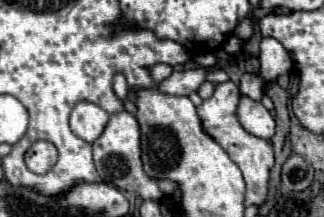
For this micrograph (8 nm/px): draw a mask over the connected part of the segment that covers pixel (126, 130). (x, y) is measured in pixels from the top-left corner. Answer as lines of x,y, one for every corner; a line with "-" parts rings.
121,111
121,113
115,113
109,117
109,123
107,123
103,135
93,143
93,159
95,159
95,167
99,169
99,175
103,177
103,181
107,185
115,185
121,191
137,193
143,199
151,199
151,201
161,199
161,191
159,191
157,183
151,181
147,177
147,173
143,171
141,131
139,131
137,117
131,115
129,111

